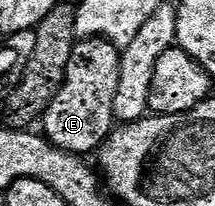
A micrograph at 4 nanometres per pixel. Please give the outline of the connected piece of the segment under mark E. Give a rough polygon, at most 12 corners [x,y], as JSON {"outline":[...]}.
{"outline":[[77,42],[42,118],[51,144],[99,150],[116,123],[119,46]]}

